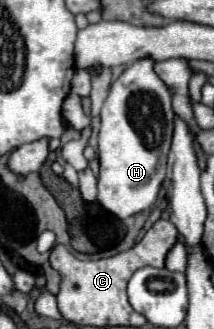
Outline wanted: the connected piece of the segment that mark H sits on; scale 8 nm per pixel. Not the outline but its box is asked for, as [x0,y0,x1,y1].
[99,58,173,218]

